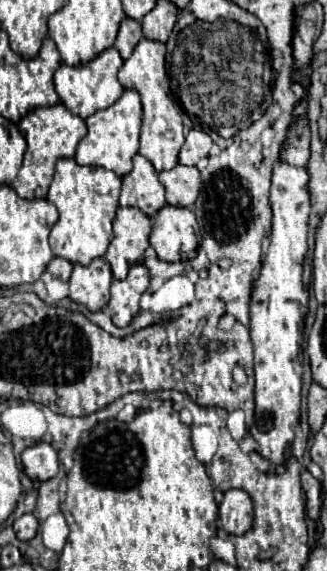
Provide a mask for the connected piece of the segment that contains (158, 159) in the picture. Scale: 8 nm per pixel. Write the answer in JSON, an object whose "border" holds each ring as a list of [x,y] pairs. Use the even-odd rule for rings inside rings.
{"border":[[[142,39],[130,59],[124,61],[118,79],[122,87],[136,89],[142,97],[142,133],[140,133],[140,155],[144,155],[156,171],[172,169],[178,163],[178,151],[184,143],[184,131],[182,131],[182,117],[180,117],[180,107],[176,101],[168,97],[168,75],[166,75],[166,45],[152,41],[152,39]]]}

